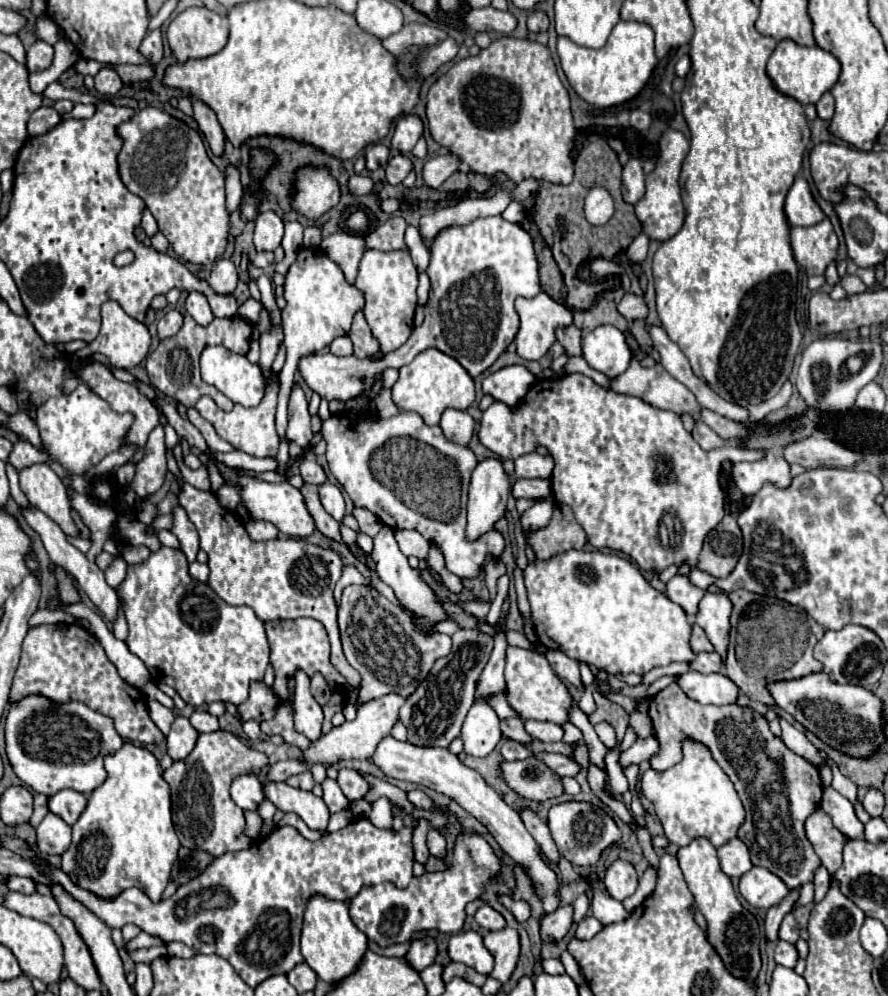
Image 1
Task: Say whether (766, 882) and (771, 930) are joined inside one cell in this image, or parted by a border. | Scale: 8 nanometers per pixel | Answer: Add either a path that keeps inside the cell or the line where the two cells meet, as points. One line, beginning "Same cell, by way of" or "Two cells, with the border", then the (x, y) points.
Two cells, with the border (767, 910), (769, 910), (773, 905), (777, 905), (777, 903), (783, 901), (783, 899), (787, 897), (787, 895), (790, 893), (790, 890)

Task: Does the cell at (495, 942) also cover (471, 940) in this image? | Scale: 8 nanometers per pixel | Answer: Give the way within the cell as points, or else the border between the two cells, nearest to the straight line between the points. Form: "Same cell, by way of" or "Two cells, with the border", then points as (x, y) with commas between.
Two cells, with the border (483, 933), (485, 947), (487, 947), (489, 953), (491, 953), (491, 955), (494, 957), (494, 967), (491, 971), (490, 976)

